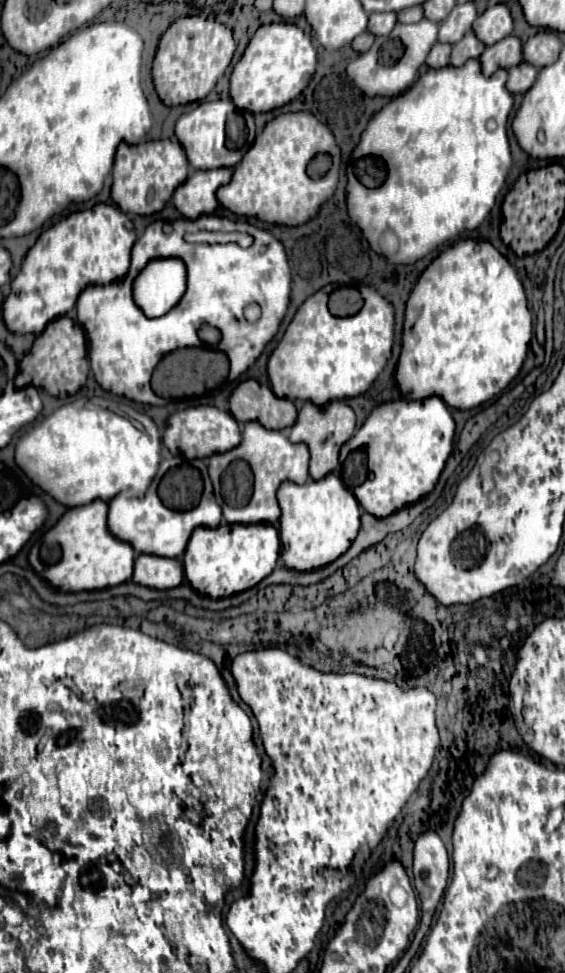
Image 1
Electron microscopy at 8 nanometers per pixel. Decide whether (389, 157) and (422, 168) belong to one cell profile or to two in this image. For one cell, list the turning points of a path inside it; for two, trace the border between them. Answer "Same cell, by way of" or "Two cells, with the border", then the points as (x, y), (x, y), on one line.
Same cell, by way of (390, 158)

